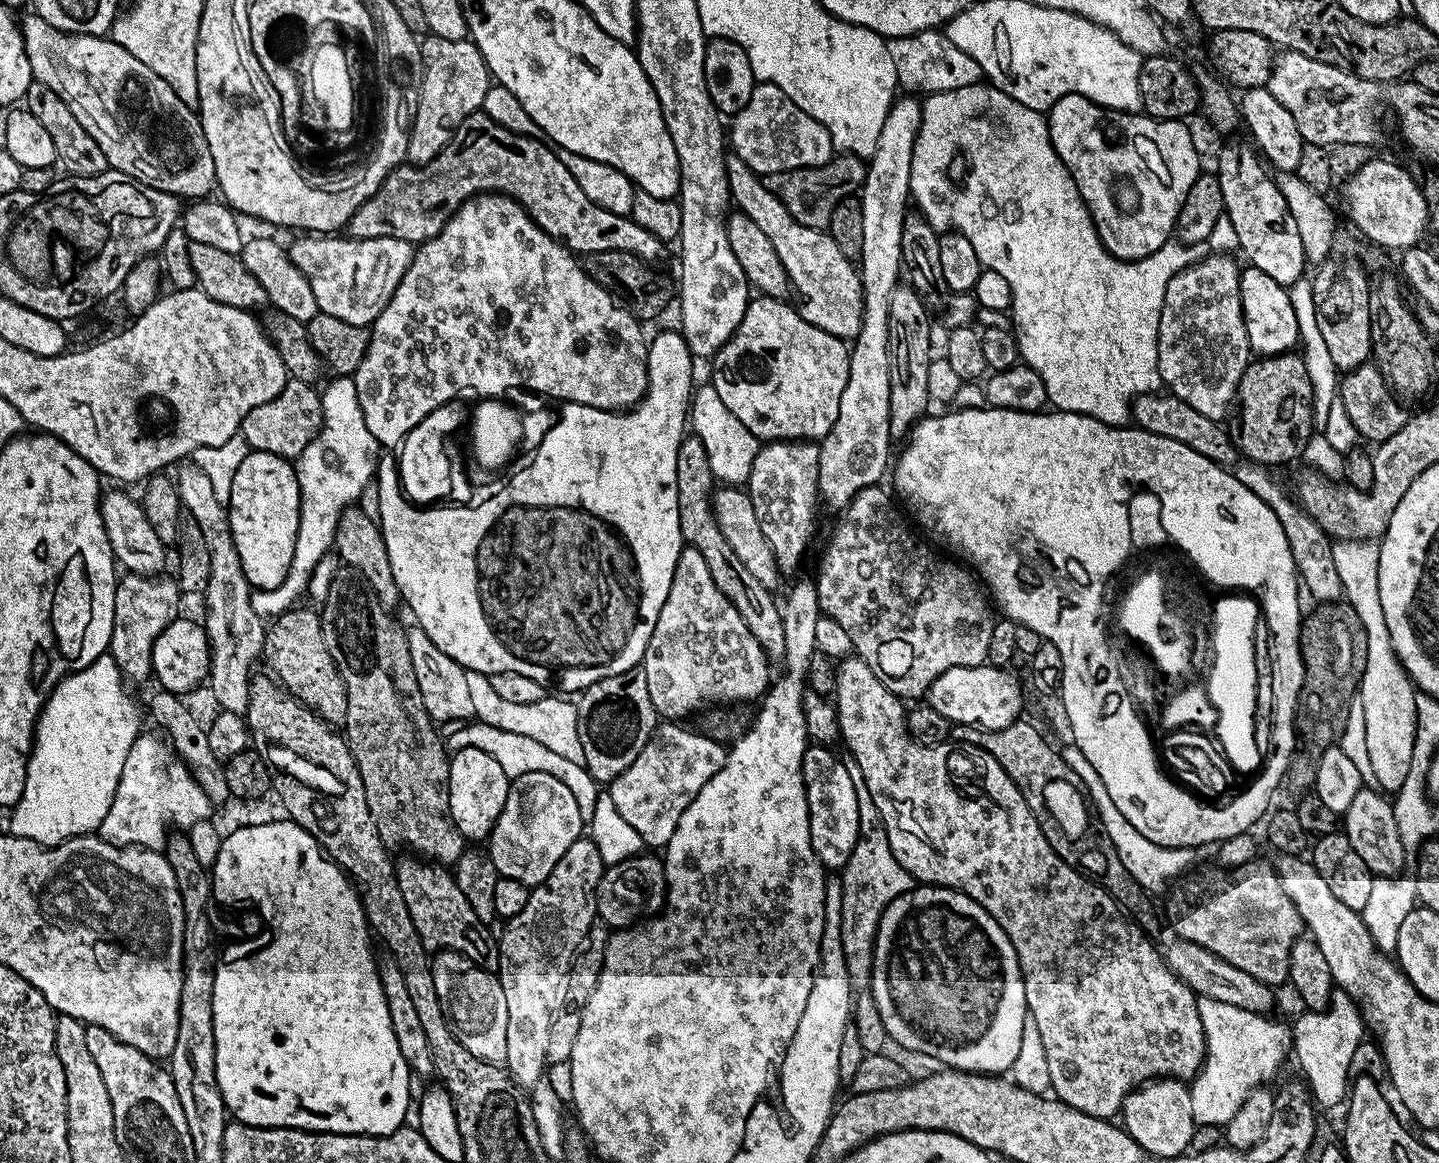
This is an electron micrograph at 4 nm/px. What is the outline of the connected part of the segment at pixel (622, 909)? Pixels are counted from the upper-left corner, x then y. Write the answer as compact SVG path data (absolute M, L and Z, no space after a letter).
M645 850L639 856L631 856L617 864L609 864L601 874L596 887L596 914L609 929L627 928L641 918L655 913L665 903L664 862L659 855L651 854L656 855Z

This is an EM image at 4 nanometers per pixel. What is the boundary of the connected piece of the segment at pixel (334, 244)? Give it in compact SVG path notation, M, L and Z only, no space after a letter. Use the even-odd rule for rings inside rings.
M300 234L286 251L293 266L310 282L310 290L314 292L314 302L319 311L330 314L334 318L342 318L342 322L350 322L359 328L368 328L384 309L384 302L394 294L402 274L412 261L413 245L407 240L398 238L366 238L357 240L344 234Z

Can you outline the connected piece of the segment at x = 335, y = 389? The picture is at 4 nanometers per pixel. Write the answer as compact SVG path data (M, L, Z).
M336 376L333 384L328 389L320 392L320 426L315 436L302 450L302 454L296 457L294 467L298 486L300 487L300 525L296 535L296 545L294 546L294 558L292 566L282 586L269 588L267 590L256 590L252 593L252 605L261 618L275 618L288 611L297 603L299 596L305 595L308 579L314 570L314 566L322 557L329 555L336 539L336 527L340 513L346 506L357 503L356 500L364 492L364 487L368 484L368 479L372 476L372 467L377 467L376 451L378 445L374 434L366 430L366 418L362 418L362 406L358 406L358 394L356 393L356 382L352 376Z

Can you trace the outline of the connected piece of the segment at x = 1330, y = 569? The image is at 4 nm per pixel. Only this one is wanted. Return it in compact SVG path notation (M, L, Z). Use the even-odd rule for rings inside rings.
M1248 460L1239 461L1232 470L1233 476L1238 478L1247 489L1274 510L1275 517L1278 518L1283 533L1286 534L1297 575L1300 577L1305 591L1307 593L1309 591L1316 600L1314 602L1318 604L1339 601L1343 595L1343 588L1341 578L1338 577L1337 567L1334 564L1331 537L1310 518L1308 512L1305 512L1293 497L1292 499L1288 498L1266 472L1269 471L1266 471L1261 465Z

